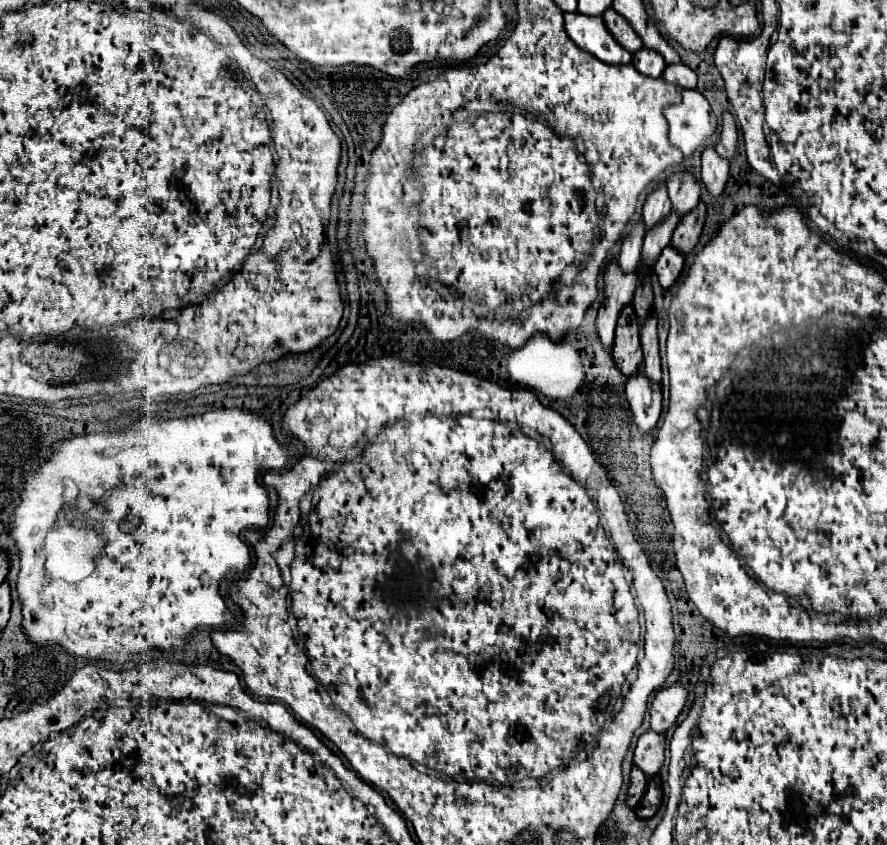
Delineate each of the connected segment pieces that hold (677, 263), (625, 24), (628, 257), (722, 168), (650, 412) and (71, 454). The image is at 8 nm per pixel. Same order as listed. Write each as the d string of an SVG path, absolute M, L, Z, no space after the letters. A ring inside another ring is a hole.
M667 245L661 251L657 263L653 265L653 271L659 277L659 283L661 283L663 289L669 289L675 283L675 279L679 277L683 265L685 265L685 257L679 249L673 249L671 245Z
M613 7L603 13L603 21L605 21L607 29L611 31L611 35L613 35L625 49L629 49L631 53L635 53L637 49L643 47L641 37L633 31L633 27L629 25L629 21L625 21L625 17L621 17L619 13L615 13Z
M643 221L637 223L637 227L623 239L621 245L621 255L619 255L619 263L623 269L635 271L639 259L641 259L641 245L643 245L643 235L645 235L645 225Z
M707 145L701 153L701 181L707 187L707 191L717 197L723 193L723 187L727 183L729 175L729 161L721 159L713 145Z
M643 373L627 379L627 399L633 411L635 425L641 431L655 429L661 413L661 383L651 381Z
M217 409L217 411L205 413L205 415L187 417L187 419L171 419L171 421L153 421L153 419L145 421L145 423L137 421L123 433L109 433L109 431L93 433L93 435L73 437L73 439L57 445L57 449L53 449L53 457L57 457L57 461L49 459L47 463L41 463L41 467L33 469L33 473L29 473L29 477L25 477L25 489L21 493L21 501L13 513L13 523L11 523L11 535L17 541L17 547L21 551L21 571L19 571L19 579L17 579L17 591L23 601L23 629L25 629L27 637L31 637L31 641L53 641L53 643L61 645L73 657L109 659L109 661L125 663L125 661L131 661L133 655L144 654L148 649L173 651L175 647L185 645L187 637L191 637L197 631L197 627L221 627L223 623L231 621L233 615L225 607L225 601L219 591L219 583L227 571L243 571L251 566L249 545L241 539L243 531L249 531L251 527L261 529L269 521L269 497L267 497L265 487L259 483L259 475L267 469L281 469L283 465L287 465L291 453L293 453L293 449L281 445L275 439L273 427L263 417L243 411L243 409ZM65 477L69 477L79 487L81 495L87 497L93 505L105 507L105 515L103 515L101 523L103 523L103 533L107 537L107 545L105 545L107 555L103 559L99 559L95 571L79 583L51 581L51 579L43 577L43 559L37 555L37 551L43 549L43 539L45 539L47 531L53 527L53 521L57 521L59 511L65 507L65 499L63 499L63 491L65 491L63 479Z

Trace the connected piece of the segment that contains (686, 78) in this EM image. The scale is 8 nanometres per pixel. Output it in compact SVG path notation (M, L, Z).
M683 63L667 65L663 71L663 79L677 85L679 89L695 89L697 87L697 75Z

